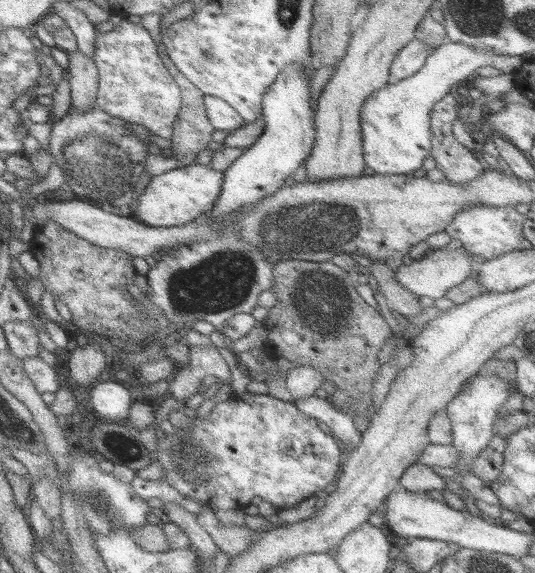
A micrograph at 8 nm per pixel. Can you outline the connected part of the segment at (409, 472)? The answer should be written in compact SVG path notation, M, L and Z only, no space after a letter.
M414 463L404 469L398 480L398 488L419 494L427 491L441 493L441 490L446 489L446 486L445 481L433 473L431 468Z

